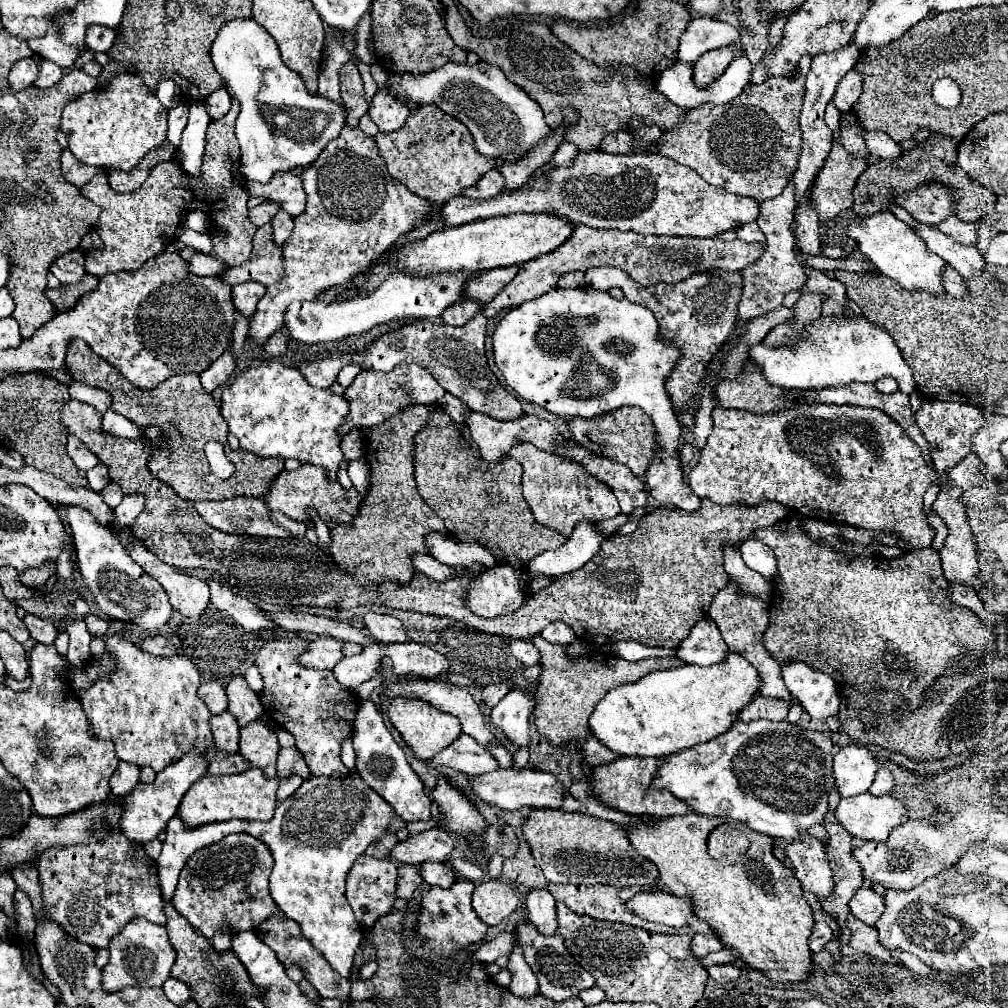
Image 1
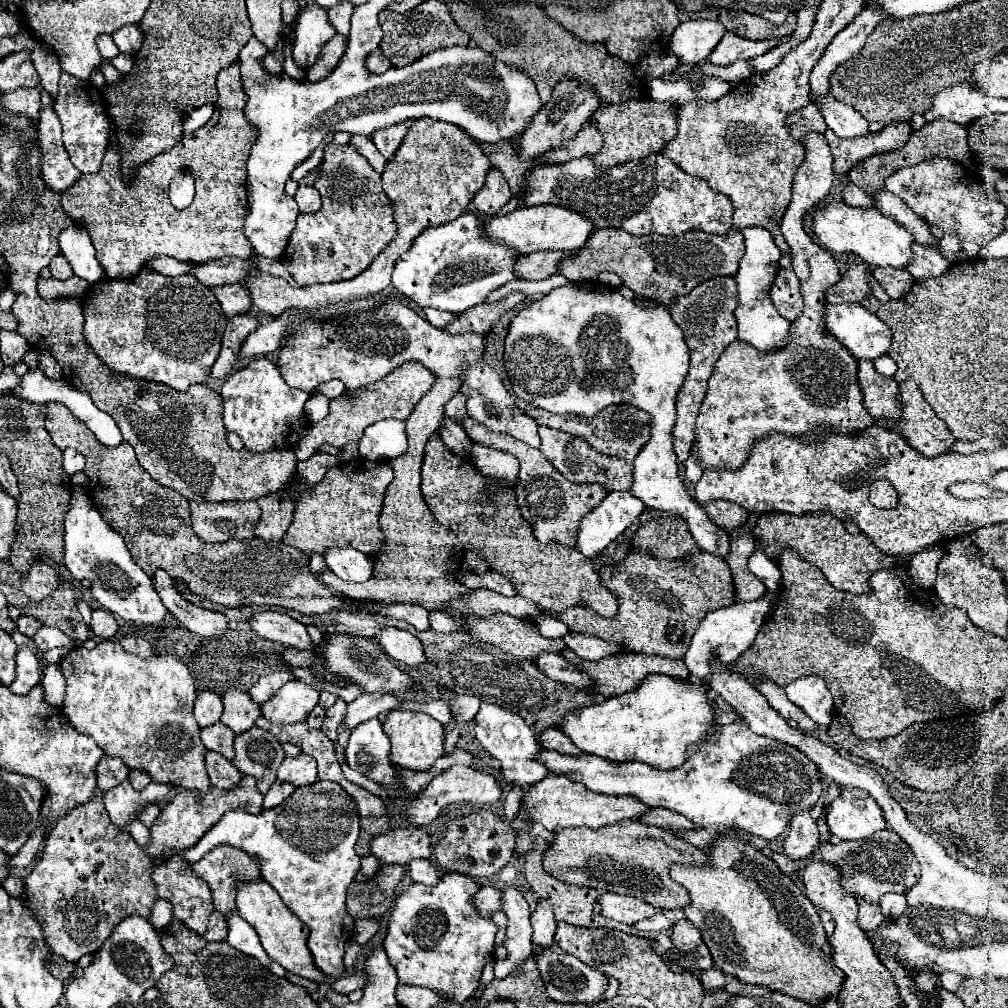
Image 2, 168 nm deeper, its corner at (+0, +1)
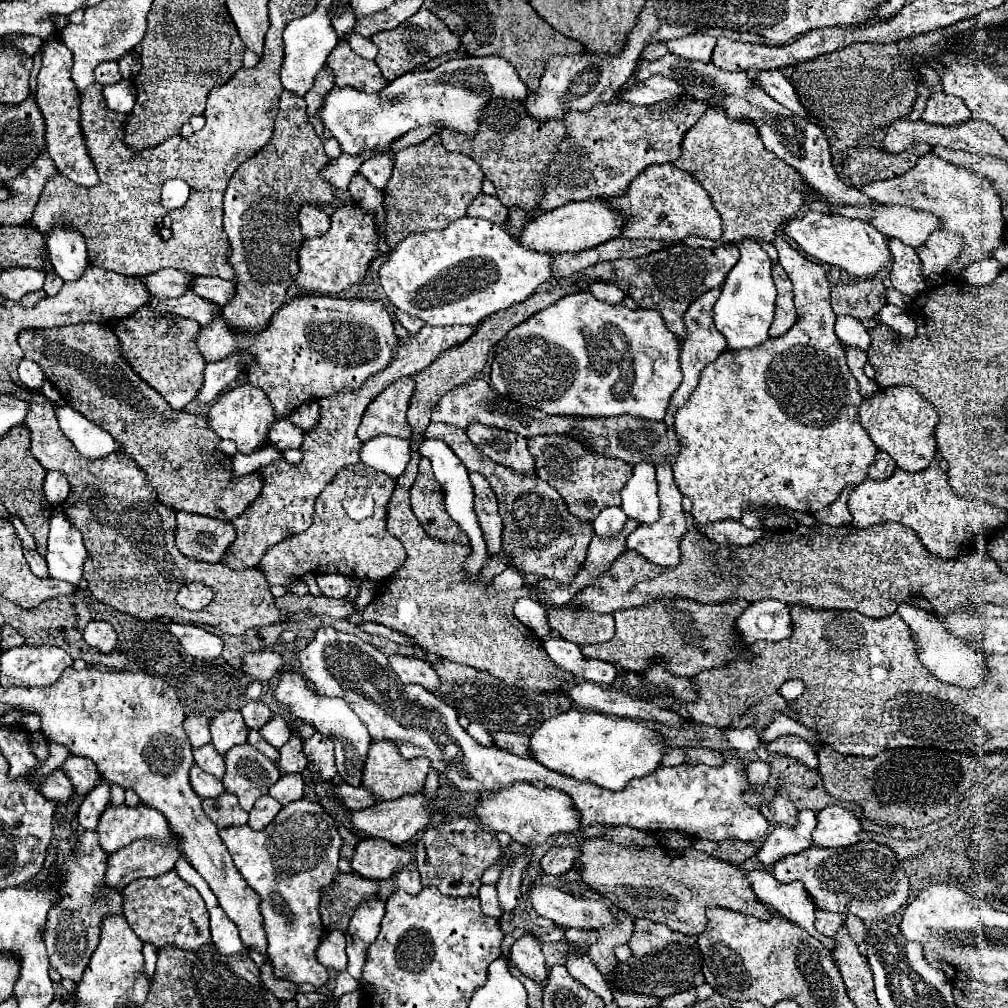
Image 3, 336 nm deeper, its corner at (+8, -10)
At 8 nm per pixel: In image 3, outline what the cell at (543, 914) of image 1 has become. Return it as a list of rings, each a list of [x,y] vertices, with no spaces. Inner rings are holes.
[[[528,933],[522,939],[518,939],[510,949],[510,963],[520,973],[536,981],[538,985],[546,985],[548,981],[548,969],[544,965],[544,955],[540,951],[538,939]]]

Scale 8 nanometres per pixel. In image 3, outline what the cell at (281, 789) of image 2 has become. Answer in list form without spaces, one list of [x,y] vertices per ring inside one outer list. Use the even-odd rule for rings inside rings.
[[[264,795],[264,797],[260,797],[260,799],[254,803],[254,809],[250,811],[250,821],[248,821],[248,825],[250,825],[254,831],[260,831],[260,829],[264,829],[264,827],[278,815],[280,809],[282,809],[282,805],[276,803],[276,799],[272,799],[270,795]]]

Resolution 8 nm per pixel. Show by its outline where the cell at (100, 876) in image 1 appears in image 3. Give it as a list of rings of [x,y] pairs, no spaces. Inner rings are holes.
[[[82,831],[80,843],[76,845],[76,853],[72,853],[68,841],[60,841],[56,849],[56,859],[60,867],[66,871],[66,879],[62,885],[62,901],[52,907],[48,913],[44,941],[50,957],[50,965],[60,973],[60,977],[80,983],[82,973],[98,947],[100,925],[106,915],[122,913],[122,893],[116,889],[104,887],[104,871],[108,855],[100,851],[100,843],[96,839],[96,831]]]

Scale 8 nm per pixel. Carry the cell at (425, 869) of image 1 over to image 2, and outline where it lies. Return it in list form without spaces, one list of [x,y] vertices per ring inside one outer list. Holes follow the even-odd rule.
[[[412,860],[408,864],[408,874],[412,876],[414,882],[420,882],[420,884],[436,884],[442,876],[440,868],[432,862],[432,860]]]

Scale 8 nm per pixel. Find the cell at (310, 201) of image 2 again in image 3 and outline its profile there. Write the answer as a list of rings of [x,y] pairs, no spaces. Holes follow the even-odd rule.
[[[304,207],[300,213],[300,227],[306,237],[320,237],[330,229],[330,217],[318,207]]]

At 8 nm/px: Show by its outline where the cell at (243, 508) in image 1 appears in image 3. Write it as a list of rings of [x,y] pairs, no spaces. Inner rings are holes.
[[[176,513],[176,547],[190,559],[218,563],[236,531],[232,523],[194,513]]]

